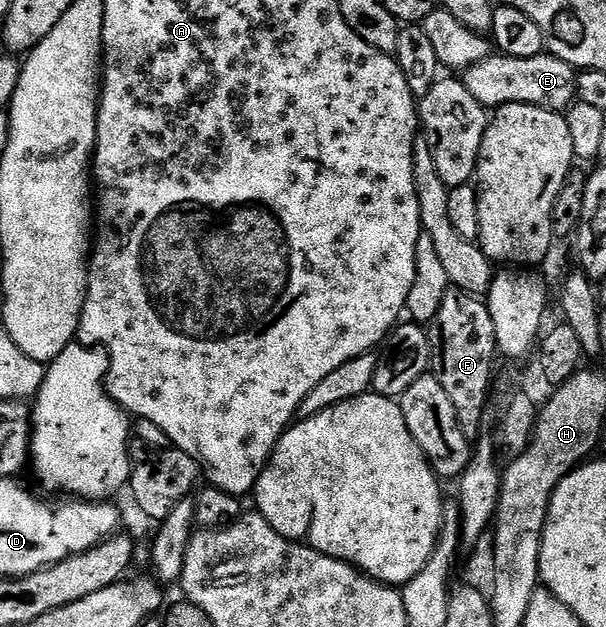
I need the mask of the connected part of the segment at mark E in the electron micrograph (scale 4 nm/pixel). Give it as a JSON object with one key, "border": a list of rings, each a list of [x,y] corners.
{"border":[[[548,52],[531,59],[515,59],[504,55],[487,56],[477,65],[464,70],[463,82],[467,91],[486,107],[534,105],[565,111],[574,104],[577,96],[577,73],[573,66],[563,63],[563,59]]]}

